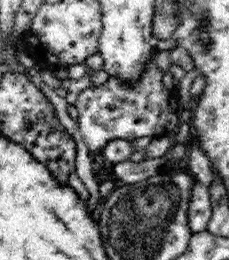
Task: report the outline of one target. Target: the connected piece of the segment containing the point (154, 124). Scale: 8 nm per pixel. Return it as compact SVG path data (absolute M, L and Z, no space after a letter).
M153 49L152 58L146 65L142 76L132 85L123 84L119 78L109 76L108 80L99 86L90 86L78 93L74 105L78 111L79 128L89 148L91 157L101 154L103 147L113 139L136 140L143 137L157 138L159 136L172 135L180 126L179 118L182 113L180 96L175 89L168 89L163 83L163 73L155 62L155 55L159 50Z

